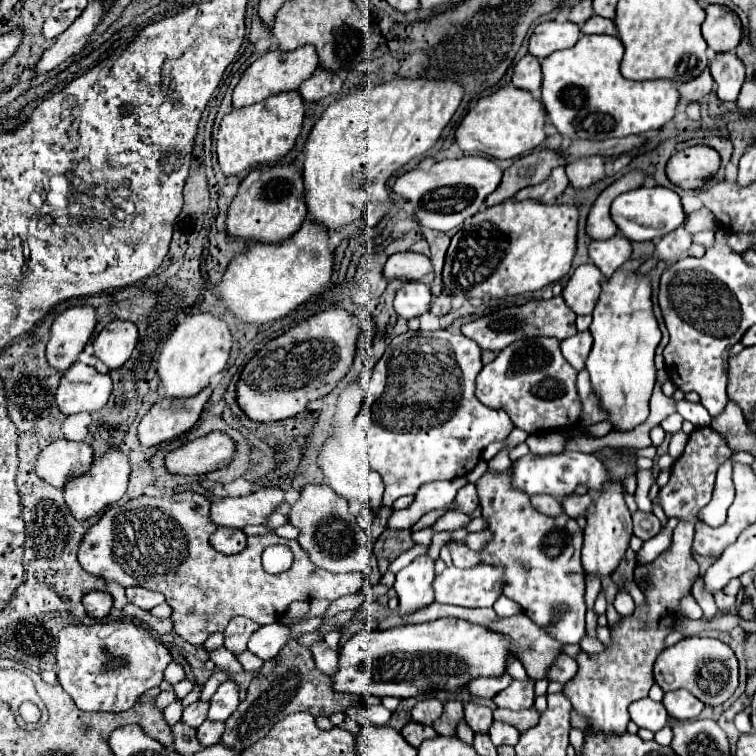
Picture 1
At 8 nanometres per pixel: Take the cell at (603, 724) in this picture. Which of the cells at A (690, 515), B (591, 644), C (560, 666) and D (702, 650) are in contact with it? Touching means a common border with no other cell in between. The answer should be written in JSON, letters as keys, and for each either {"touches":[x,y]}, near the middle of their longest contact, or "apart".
{"A":{"touches":[687,521]},"B":{"touches":[594,653]},"C":{"touches":[576,671]},"D":{"touches":[654,663]}}

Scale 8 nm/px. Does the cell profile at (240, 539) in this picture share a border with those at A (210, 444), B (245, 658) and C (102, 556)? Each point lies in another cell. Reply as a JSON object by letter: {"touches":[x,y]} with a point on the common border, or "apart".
{"A":"apart","B":"apart","C":{"touches":[213,546]}}

